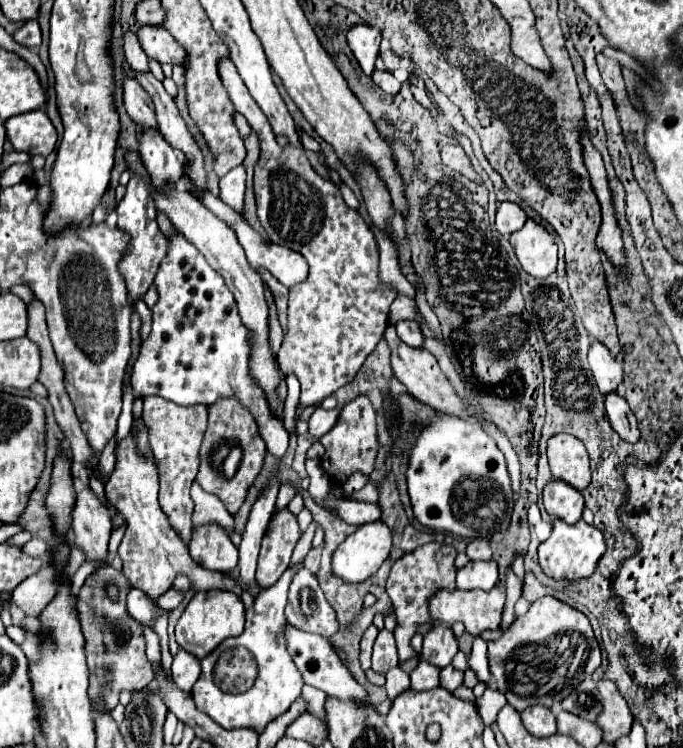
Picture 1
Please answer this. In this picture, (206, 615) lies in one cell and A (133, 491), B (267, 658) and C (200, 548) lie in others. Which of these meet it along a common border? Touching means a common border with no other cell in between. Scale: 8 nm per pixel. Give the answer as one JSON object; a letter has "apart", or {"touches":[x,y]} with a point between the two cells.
{"A":{"touches":[219,589]},"B":{"touches":[229,637]},"C":"apart"}

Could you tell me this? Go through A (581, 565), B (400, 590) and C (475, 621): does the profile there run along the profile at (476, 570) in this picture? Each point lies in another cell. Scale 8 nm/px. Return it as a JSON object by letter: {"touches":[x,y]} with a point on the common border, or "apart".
{"A":"apart","B":{"touches":[455,578]},"C":{"touches":[476,588]}}

